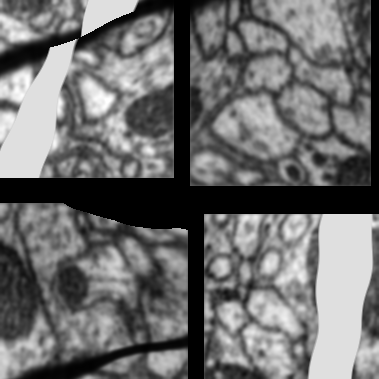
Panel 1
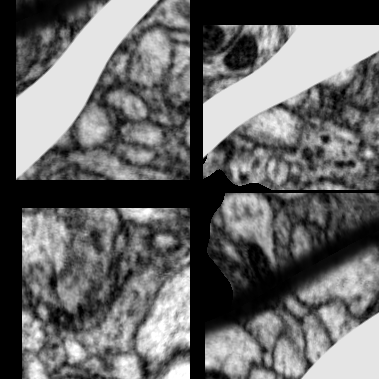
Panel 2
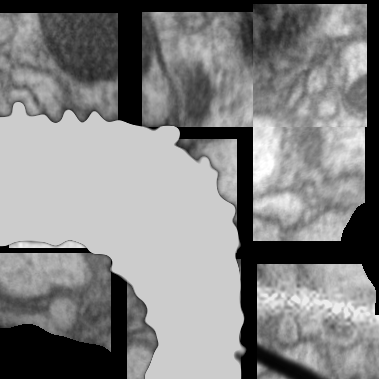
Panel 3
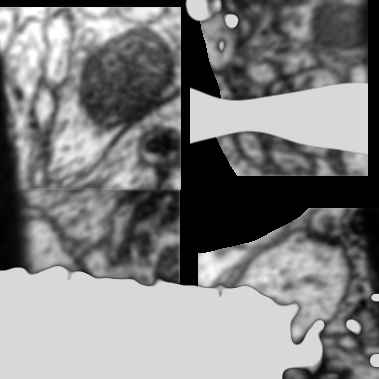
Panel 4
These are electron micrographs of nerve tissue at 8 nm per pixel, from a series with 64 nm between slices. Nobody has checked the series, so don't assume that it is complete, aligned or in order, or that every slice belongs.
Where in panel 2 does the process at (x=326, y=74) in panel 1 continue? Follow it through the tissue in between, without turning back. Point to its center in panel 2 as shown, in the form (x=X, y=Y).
(x=264, y=327)

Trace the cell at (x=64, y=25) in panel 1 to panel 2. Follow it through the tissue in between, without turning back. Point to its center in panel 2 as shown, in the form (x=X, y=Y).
(x=141, y=155)

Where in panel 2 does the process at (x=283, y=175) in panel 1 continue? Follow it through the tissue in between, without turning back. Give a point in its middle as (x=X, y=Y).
(x=315, y=92)

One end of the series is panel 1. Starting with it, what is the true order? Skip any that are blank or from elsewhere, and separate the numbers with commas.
1, 4, 3, 2

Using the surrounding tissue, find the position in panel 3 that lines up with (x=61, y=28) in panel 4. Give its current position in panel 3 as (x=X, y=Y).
(x=14, y=69)

